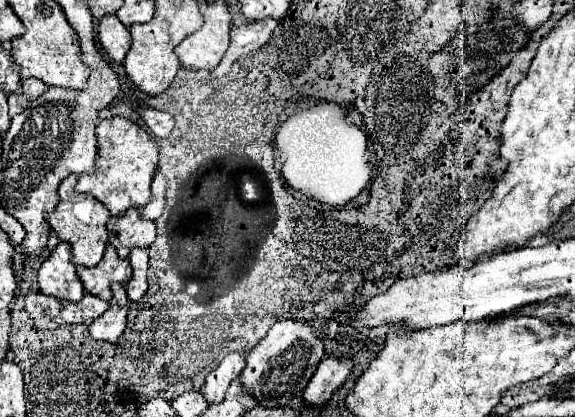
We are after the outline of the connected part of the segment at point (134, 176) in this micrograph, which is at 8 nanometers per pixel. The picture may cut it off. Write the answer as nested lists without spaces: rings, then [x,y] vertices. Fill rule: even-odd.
[[[122,116],[100,120],[100,124],[96,126],[96,136],[98,136],[96,170],[92,174],[82,174],[78,178],[76,192],[94,196],[112,212],[112,216],[128,208],[144,206],[148,202],[150,182],[158,164],[158,146],[154,138],[146,130],[136,126],[132,120]]]

